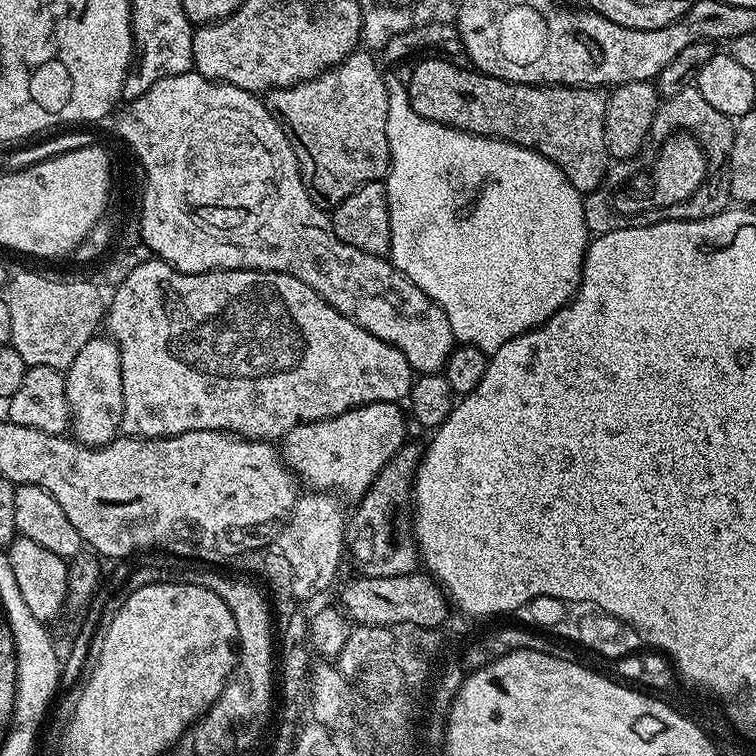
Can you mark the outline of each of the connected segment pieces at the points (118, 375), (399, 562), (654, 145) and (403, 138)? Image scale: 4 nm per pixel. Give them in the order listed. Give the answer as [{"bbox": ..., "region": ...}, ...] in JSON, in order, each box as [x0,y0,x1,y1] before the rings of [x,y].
[{"bbox":[63,334,122,448],"region":[[[104,334],[92,337],[78,358],[63,373],[66,386],[66,402],[70,413],[70,432],[80,444],[91,448],[103,448],[121,435],[122,410],[122,362],[120,345]]]},{"bbox":[346,442,425,578],"region":[[[406,442],[382,466],[378,478],[359,497],[356,513],[351,513],[346,528],[346,552],[352,556],[352,564],[360,576],[370,578],[394,578],[410,574],[418,568],[416,537],[410,527],[410,512],[404,507],[413,503],[412,485],[420,459],[424,457],[425,445]]]},{"bbox":[643,86,736,173],"region":[[[695,86],[686,90],[678,90],[678,94],[667,97],[657,107],[654,114],[654,122],[648,131],[648,141],[643,146],[643,155],[648,158],[655,157],[658,146],[673,133],[688,133],[700,143],[704,156],[707,160],[707,167],[714,173],[723,173],[728,166],[728,159],[734,146],[736,137],[736,125],[733,117],[722,114],[722,110],[714,110],[706,98],[702,98],[700,91]]]},{"bbox":[386,75,590,354],"region":[[[391,75],[387,77],[387,82],[386,138],[388,139],[390,163],[386,177],[386,191],[388,194],[388,209],[390,210],[390,259],[392,267],[398,269],[406,278],[410,278],[410,282],[414,282],[414,286],[418,286],[418,290],[422,290],[422,294],[426,294],[434,303],[442,306],[446,318],[450,318],[450,330],[456,335],[456,339],[460,344],[469,344],[478,350],[491,354],[498,351],[502,346],[506,346],[506,342],[510,342],[510,338],[518,338],[522,334],[532,331],[533,328],[539,328],[540,325],[545,324],[556,311],[567,305],[568,301],[575,296],[580,288],[580,279],[582,278],[582,270],[584,269],[584,255],[588,252],[590,243],[590,233],[586,226],[586,218],[584,217],[584,196],[570,182],[570,178],[566,178],[566,174],[562,174],[562,170],[557,164],[550,162],[548,157],[543,156],[541,152],[537,152],[533,148],[523,148],[517,144],[512,144],[508,140],[497,140],[495,136],[476,136],[473,132],[463,132],[461,128],[452,128],[448,124],[439,124],[433,120],[422,118],[422,114],[418,114],[418,110],[414,110],[414,106],[410,106],[407,83],[401,77],[399,80],[398,77]]]}]

